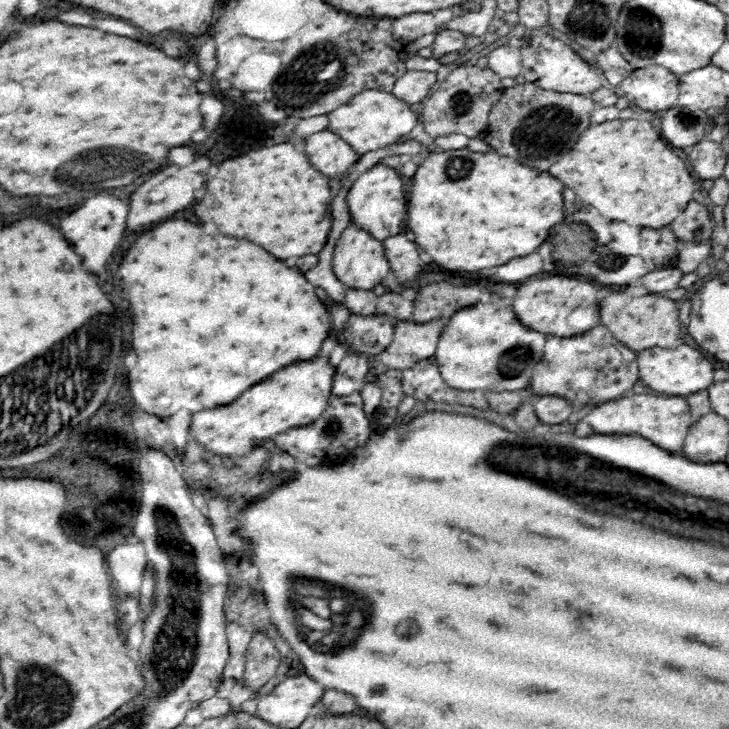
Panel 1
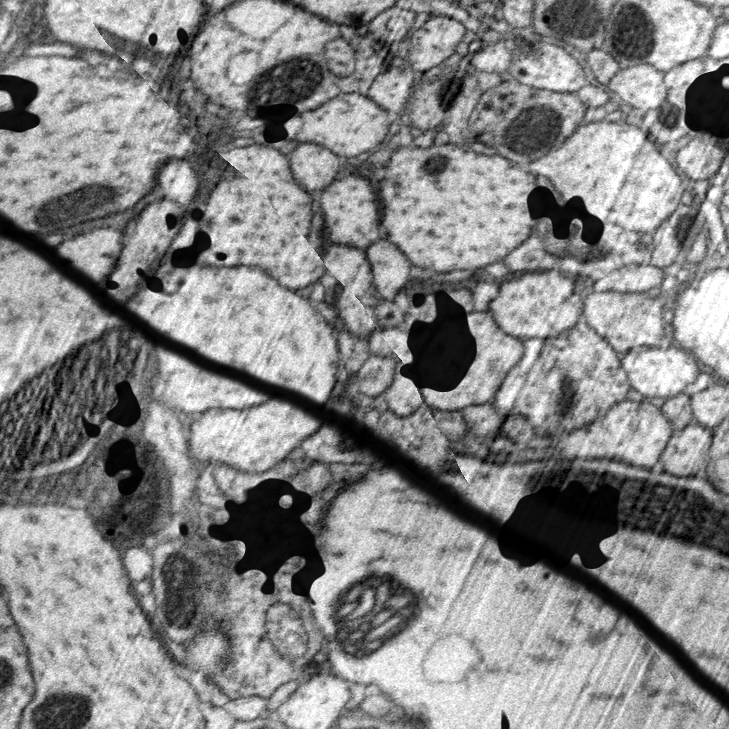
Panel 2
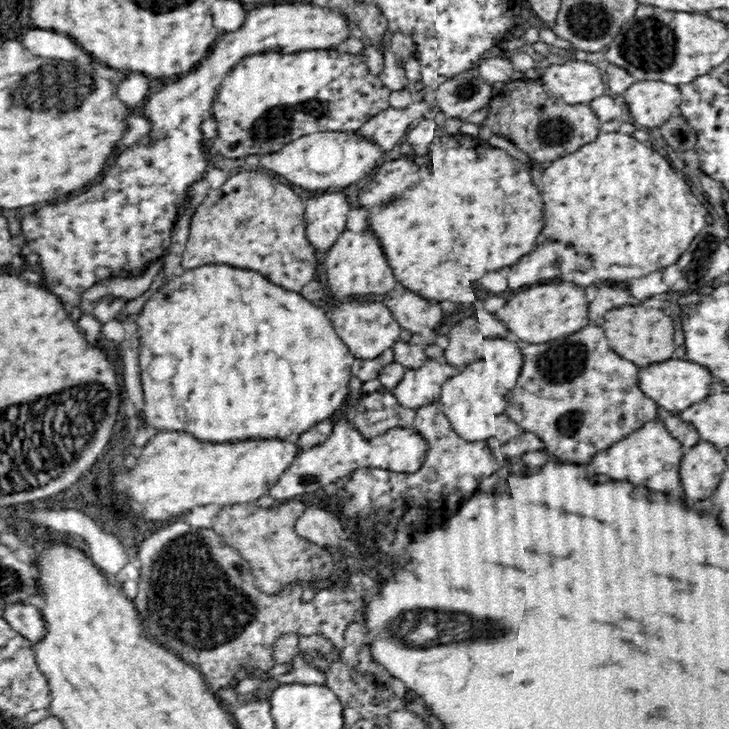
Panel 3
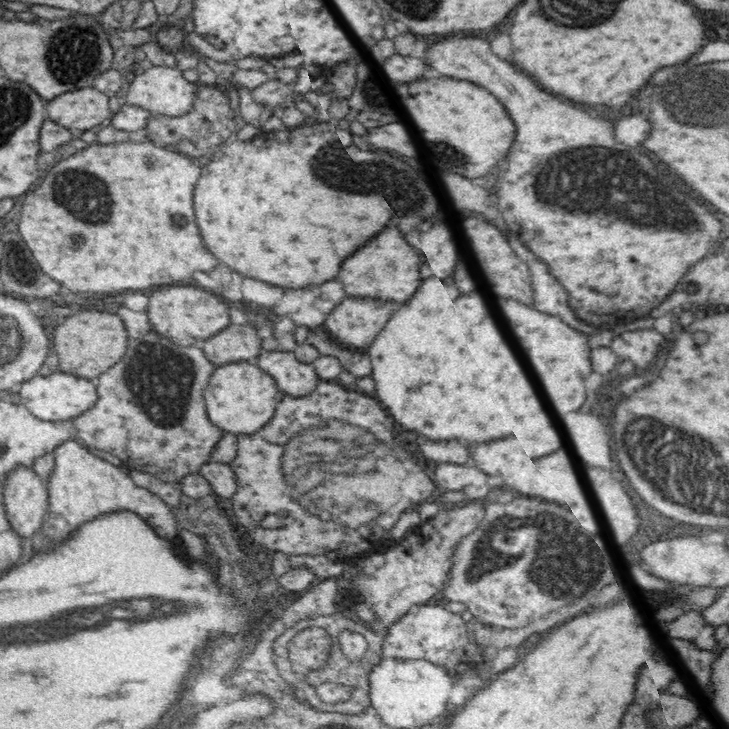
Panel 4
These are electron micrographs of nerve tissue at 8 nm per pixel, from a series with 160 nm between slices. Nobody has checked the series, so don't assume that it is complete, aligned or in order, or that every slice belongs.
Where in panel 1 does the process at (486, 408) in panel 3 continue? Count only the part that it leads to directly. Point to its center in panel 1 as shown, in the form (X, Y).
(484, 347)

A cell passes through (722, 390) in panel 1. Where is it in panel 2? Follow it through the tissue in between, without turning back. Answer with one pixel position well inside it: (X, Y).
(712, 406)

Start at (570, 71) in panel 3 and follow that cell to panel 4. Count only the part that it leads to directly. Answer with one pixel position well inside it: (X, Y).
(162, 91)

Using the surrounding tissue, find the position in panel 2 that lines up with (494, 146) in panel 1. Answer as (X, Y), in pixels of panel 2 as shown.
(478, 141)

